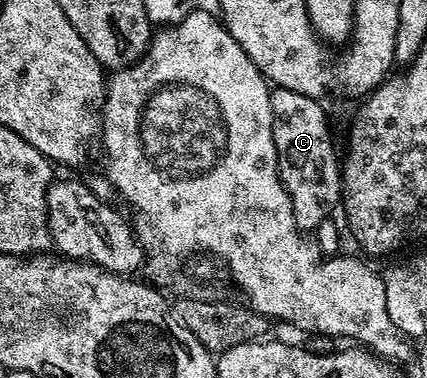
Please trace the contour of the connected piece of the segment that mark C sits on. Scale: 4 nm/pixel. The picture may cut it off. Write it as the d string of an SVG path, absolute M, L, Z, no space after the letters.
M273 87L271 94L272 129L280 180L286 194L290 194L297 228L305 234L312 234L323 220L333 215L335 208L337 211L342 200L342 164L336 161L325 105L306 94L285 88Z

